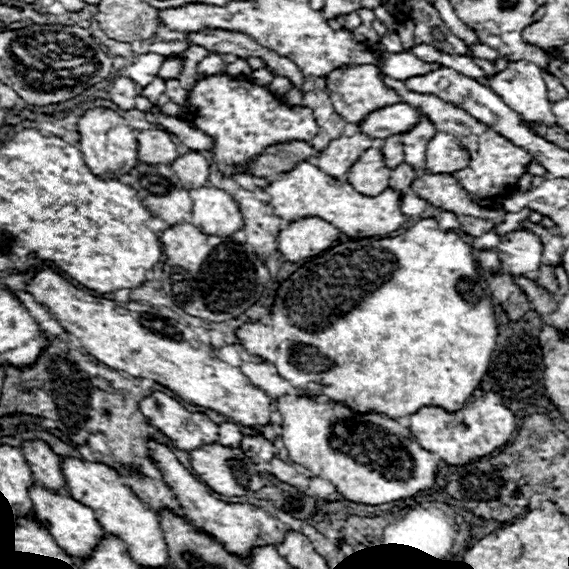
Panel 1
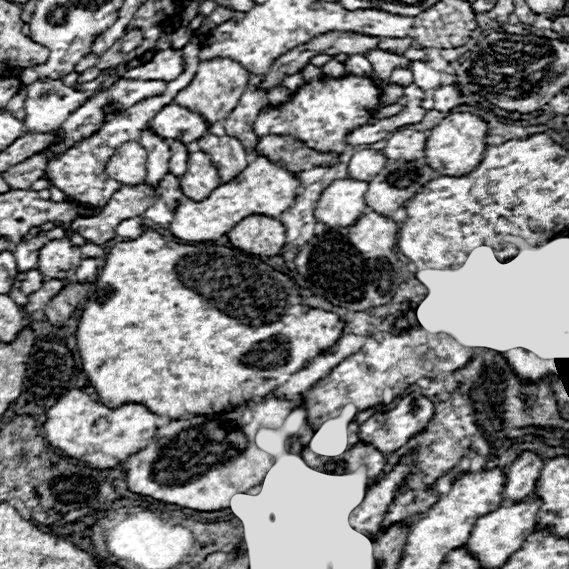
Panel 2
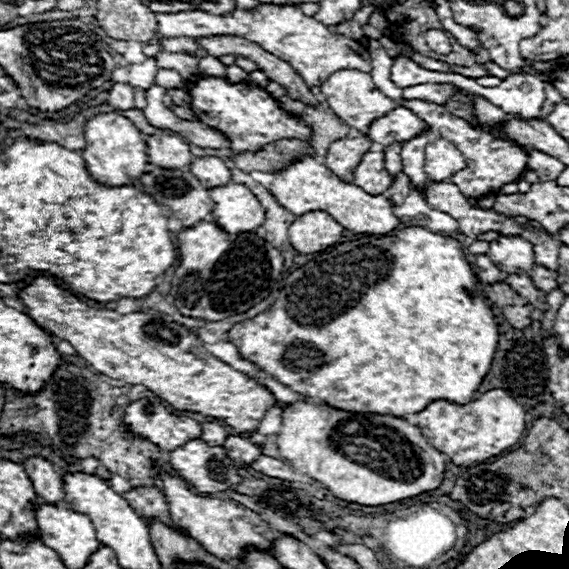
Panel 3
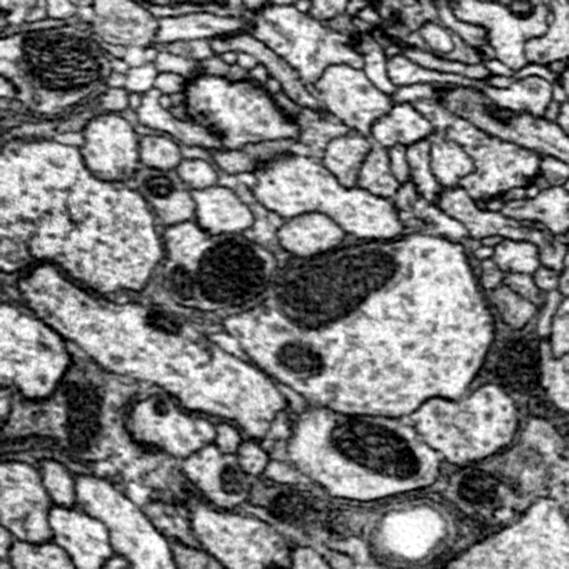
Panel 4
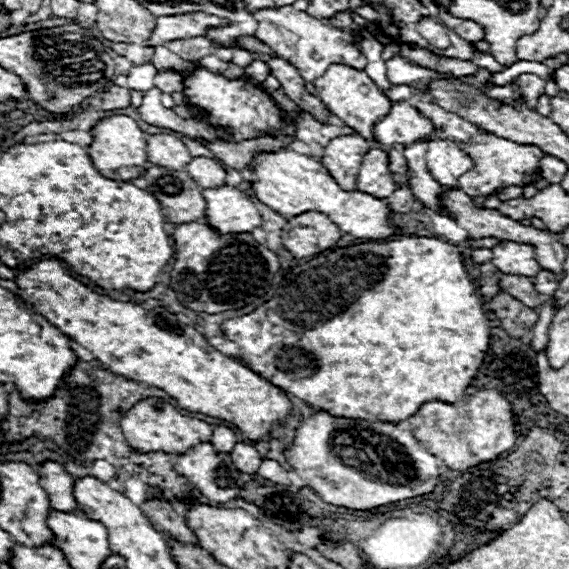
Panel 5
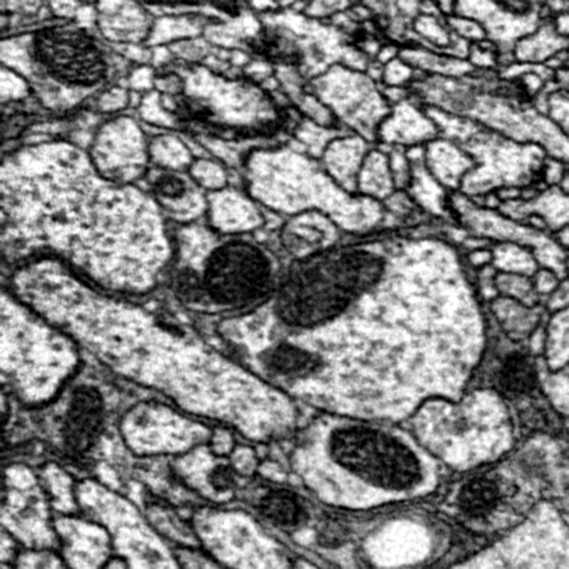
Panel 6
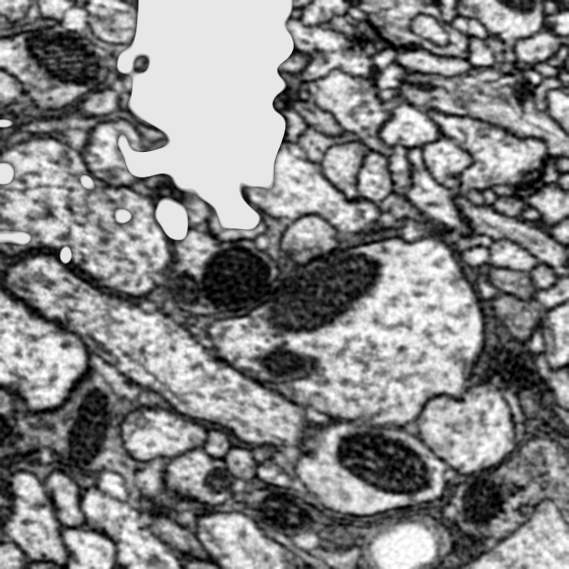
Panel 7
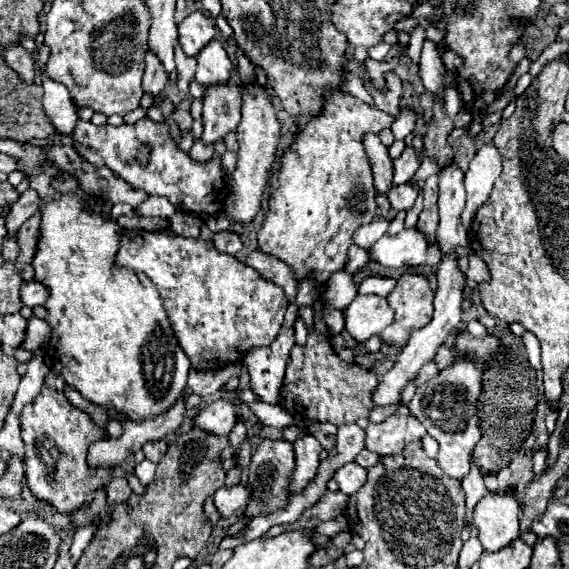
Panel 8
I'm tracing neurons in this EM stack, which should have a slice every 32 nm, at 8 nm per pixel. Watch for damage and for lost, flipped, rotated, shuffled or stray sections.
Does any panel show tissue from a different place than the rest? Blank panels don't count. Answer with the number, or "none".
8

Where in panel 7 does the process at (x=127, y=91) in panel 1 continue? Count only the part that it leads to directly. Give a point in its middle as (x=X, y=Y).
(x=100, y=104)

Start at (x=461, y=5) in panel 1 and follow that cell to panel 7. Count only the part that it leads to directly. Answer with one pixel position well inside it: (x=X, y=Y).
(x=509, y=3)

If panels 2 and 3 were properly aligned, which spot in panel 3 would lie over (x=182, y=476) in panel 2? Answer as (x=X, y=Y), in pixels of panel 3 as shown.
(x=395, y=471)

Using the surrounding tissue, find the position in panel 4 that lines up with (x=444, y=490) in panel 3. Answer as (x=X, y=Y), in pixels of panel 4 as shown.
(x=437, y=487)

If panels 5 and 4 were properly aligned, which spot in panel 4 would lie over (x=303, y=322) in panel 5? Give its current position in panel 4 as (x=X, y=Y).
(x=303, y=321)

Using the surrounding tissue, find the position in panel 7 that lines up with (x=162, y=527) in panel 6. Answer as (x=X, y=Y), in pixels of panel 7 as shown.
(x=162, y=530)

